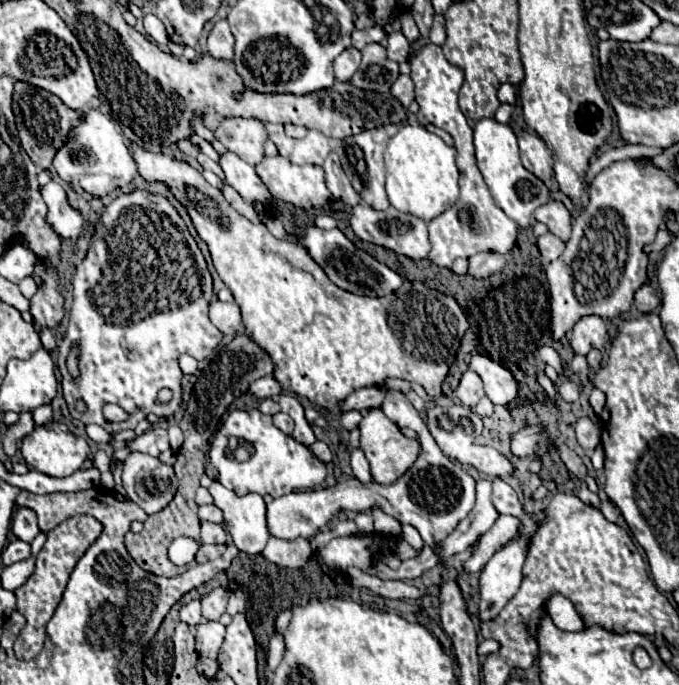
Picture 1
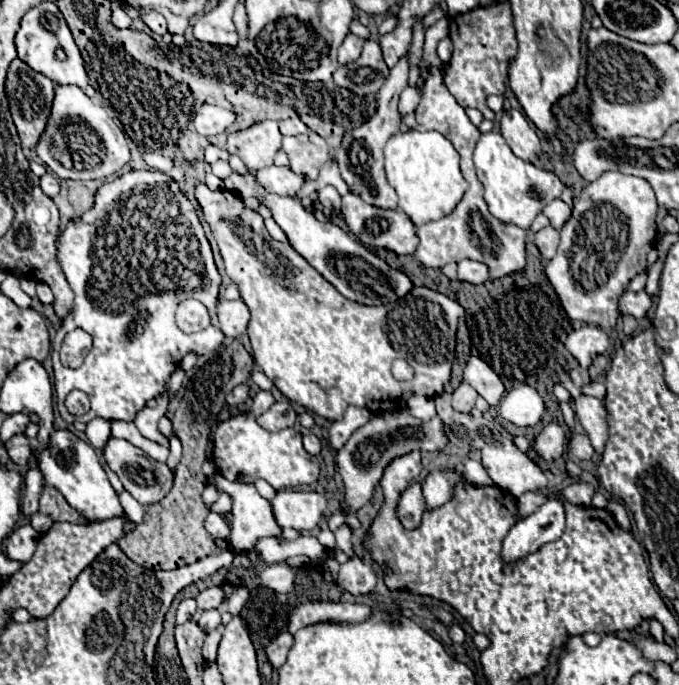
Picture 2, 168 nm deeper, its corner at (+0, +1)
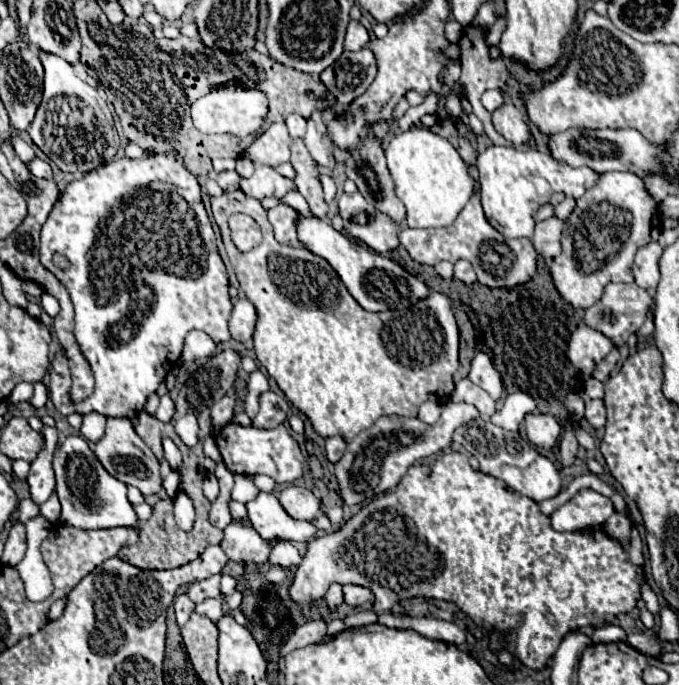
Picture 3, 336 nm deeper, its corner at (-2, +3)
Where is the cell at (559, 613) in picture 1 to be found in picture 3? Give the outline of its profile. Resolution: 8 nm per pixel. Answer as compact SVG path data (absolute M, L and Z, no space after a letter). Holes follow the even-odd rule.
M601 626L601 628L595 628L591 640L595 644L599 644L599 642L621 642L621 640L625 640L625 636L627 634L619 626Z

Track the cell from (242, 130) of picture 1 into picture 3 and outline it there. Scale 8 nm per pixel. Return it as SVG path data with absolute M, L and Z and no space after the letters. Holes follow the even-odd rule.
M277 122L251 142L251 146L245 150L245 156L255 164L279 166L283 162L289 162L289 144L291 136L287 134L287 126L283 122Z

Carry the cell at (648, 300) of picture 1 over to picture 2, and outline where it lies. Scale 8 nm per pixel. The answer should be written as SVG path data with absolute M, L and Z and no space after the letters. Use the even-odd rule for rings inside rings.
M625 290L621 296L619 296L619 312L621 314L631 314L633 318L643 318L647 314L647 310L651 308L651 298L647 296L645 290L641 292L631 292L631 290Z

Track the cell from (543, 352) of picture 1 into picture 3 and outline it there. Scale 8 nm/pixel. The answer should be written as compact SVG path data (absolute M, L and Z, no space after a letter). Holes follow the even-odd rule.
M590 377L584 384L583 388L587 398L603 399L604 398L604 384L599 380Z

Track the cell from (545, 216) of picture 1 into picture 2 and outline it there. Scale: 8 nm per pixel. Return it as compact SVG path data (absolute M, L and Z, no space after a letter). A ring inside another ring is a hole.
M553 200L543 208L543 214L551 220L551 226L555 226L557 230L561 230L561 226L567 222L567 218L571 216L571 208L563 202L563 200Z

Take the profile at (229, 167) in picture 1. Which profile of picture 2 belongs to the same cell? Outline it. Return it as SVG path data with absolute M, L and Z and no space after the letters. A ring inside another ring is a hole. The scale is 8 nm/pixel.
M249 172L245 176L241 174L231 174L225 180L227 190L239 194L241 198L247 196L255 196L257 200L265 202L271 212L275 222L281 226L281 230L287 234L291 246L325 278L329 280L345 298L363 304L363 306L381 306L381 304L389 304L395 302L399 298L403 298L411 288L413 282L407 274L403 274L401 270L393 270L385 260L381 260L379 256L375 256L373 252L369 252L361 242L349 238L347 232L343 232L339 226L335 226L333 222L319 222L311 212L307 212L299 200L291 198L291 196L275 196L275 194L267 194L259 182L255 182L255 174Z

